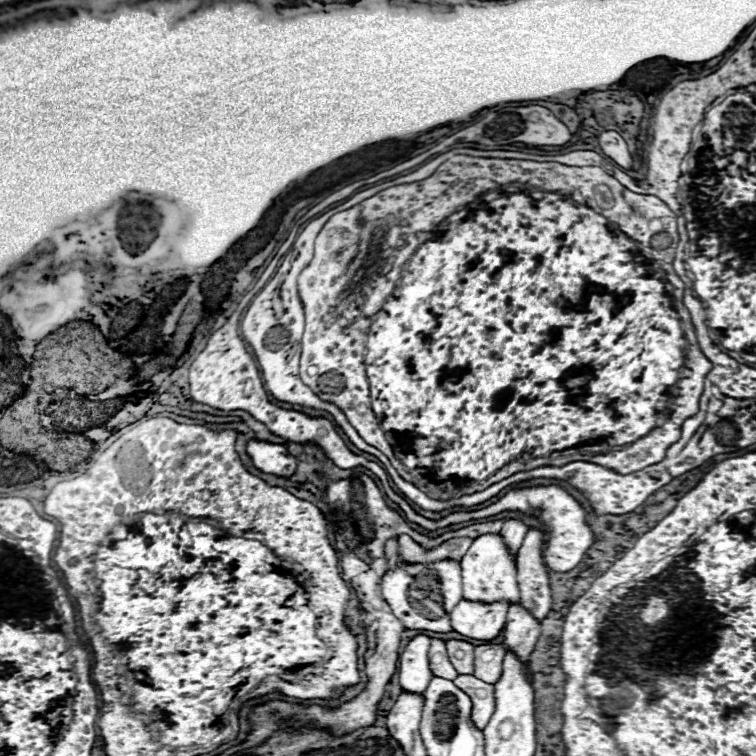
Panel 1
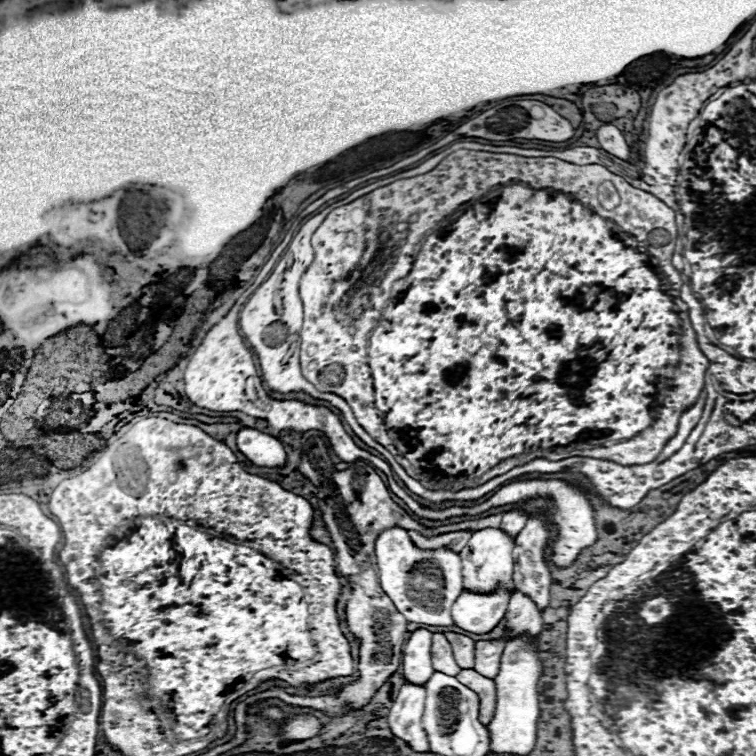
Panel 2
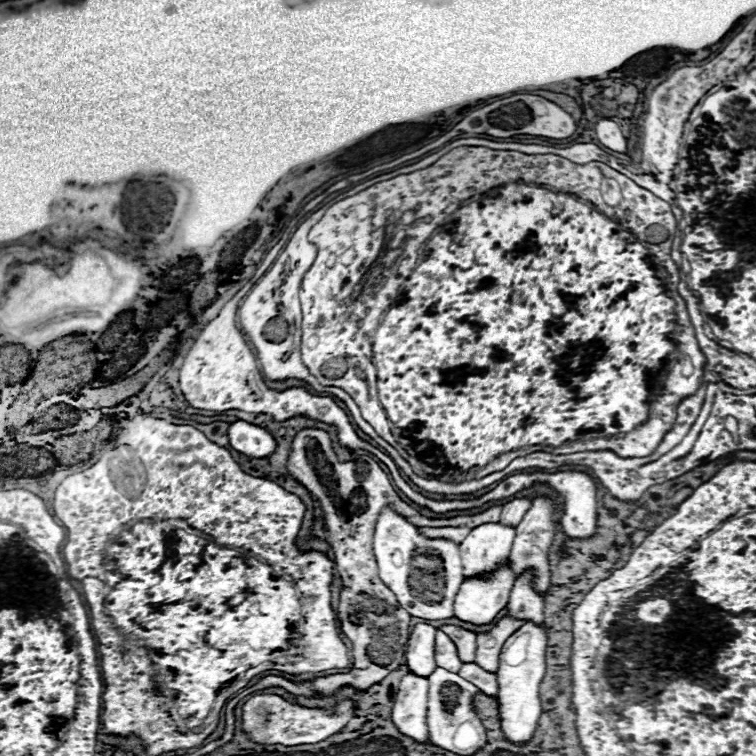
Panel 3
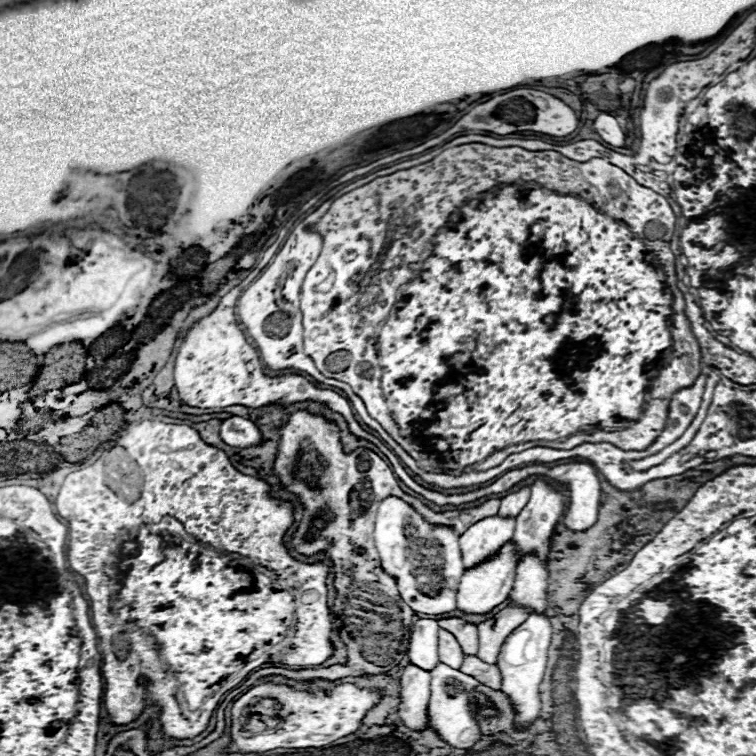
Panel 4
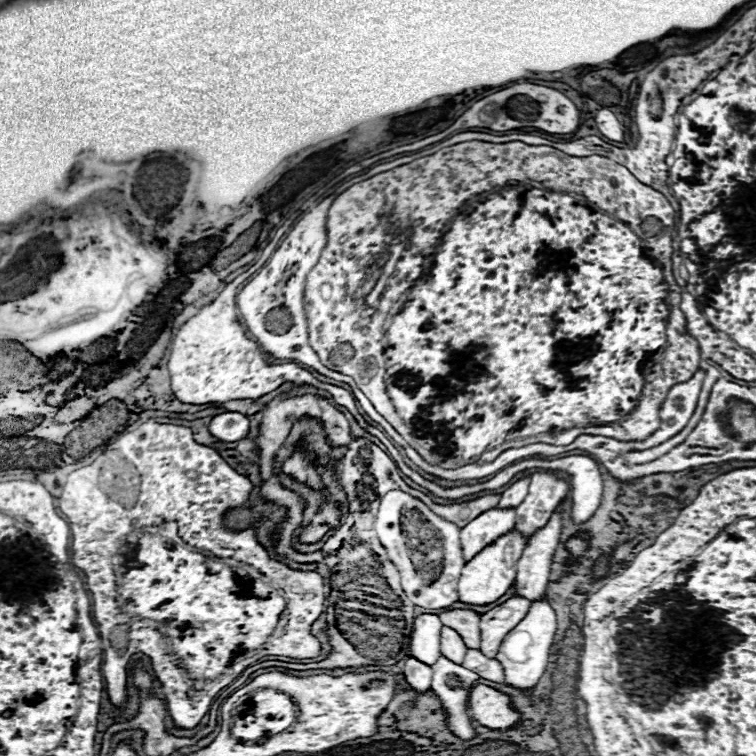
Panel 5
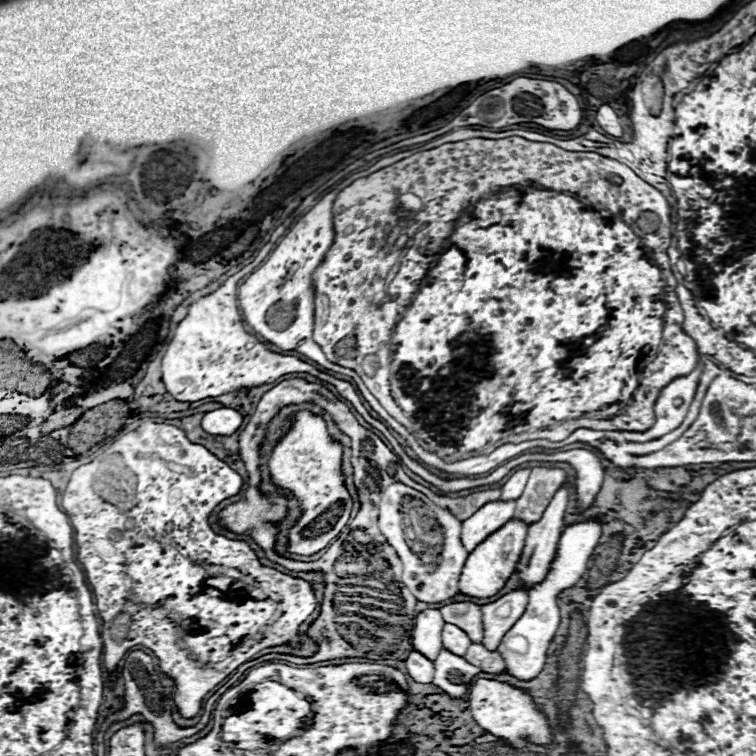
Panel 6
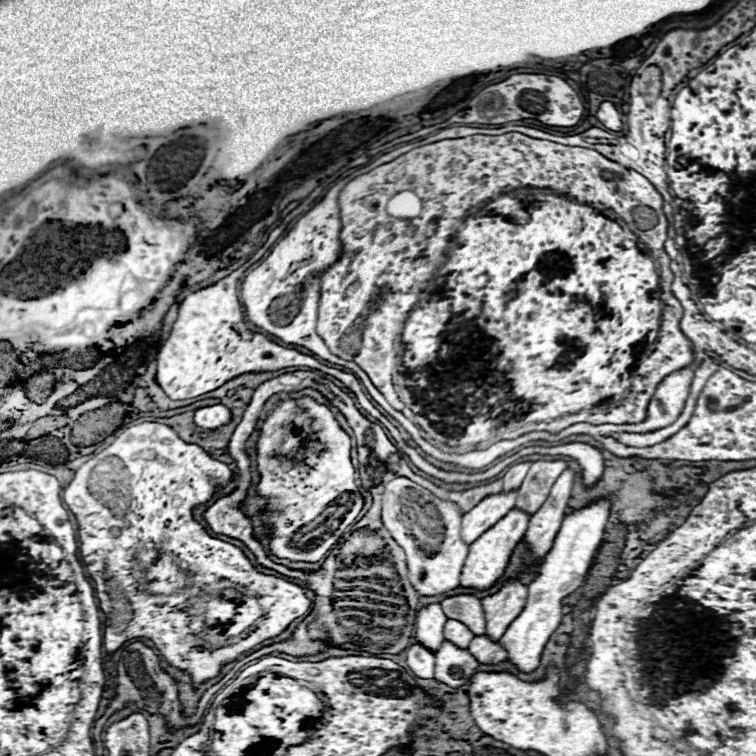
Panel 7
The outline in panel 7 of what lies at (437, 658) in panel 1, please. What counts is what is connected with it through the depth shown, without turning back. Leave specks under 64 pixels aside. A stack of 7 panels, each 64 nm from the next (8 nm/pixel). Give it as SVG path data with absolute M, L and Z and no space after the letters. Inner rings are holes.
M448 620L446 626L444 626L444 638L446 638L446 640L452 640L452 642L458 644L460 648L468 648L470 640L474 638L474 634L472 634L470 628L464 626L462 622L458 622L458 620Z

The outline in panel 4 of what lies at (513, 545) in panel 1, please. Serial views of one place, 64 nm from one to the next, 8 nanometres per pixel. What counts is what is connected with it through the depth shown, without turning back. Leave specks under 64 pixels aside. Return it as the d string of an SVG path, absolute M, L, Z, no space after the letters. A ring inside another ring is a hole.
M522 486L518 490L508 492L504 498L500 498L500 514L502 516L516 516L522 510L522 506L526 506L528 498L530 498L528 486Z

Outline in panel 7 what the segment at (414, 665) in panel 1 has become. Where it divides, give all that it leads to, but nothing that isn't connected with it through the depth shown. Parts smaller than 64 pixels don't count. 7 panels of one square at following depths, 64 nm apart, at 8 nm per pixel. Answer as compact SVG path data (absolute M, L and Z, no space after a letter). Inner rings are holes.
M428 604L416 614L416 642L424 644L432 652L436 652L444 640L444 624L446 624L446 614L442 606Z

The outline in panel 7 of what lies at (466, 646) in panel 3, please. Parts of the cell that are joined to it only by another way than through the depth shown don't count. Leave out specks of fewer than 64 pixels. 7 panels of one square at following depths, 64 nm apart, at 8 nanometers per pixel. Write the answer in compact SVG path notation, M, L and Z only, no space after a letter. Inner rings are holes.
M454 594L442 600L442 610L448 618L464 622L476 636L484 634L486 630L486 618L482 610L480 598L474 594Z

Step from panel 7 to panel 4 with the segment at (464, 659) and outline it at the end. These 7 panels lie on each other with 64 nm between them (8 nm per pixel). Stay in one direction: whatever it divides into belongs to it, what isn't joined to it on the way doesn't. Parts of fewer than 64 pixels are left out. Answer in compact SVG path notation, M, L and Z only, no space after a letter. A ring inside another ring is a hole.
M438 664L434 666L432 674L432 682L430 682L430 718L434 728L438 730L438 734L452 746L456 748L472 748L476 740L482 738L480 734L480 726L474 720L472 712L470 712L470 692L478 686L476 678L470 678L468 674L462 674L460 670L454 670L446 664Z

